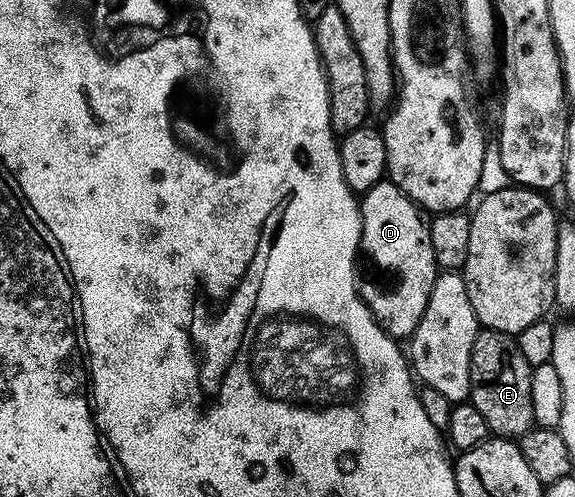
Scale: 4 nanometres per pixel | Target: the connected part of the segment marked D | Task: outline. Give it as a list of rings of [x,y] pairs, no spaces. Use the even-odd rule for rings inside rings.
[[[388,179],[377,181],[366,193],[361,194],[362,210],[362,244],[364,257],[374,264],[374,274],[357,282],[358,294],[370,309],[374,321],[389,337],[408,339],[416,331],[420,319],[424,315],[424,307],[428,307],[428,295],[432,291],[434,281],[438,278],[440,268],[433,257],[432,242],[429,239],[429,224],[423,210],[400,187],[393,185]]]

